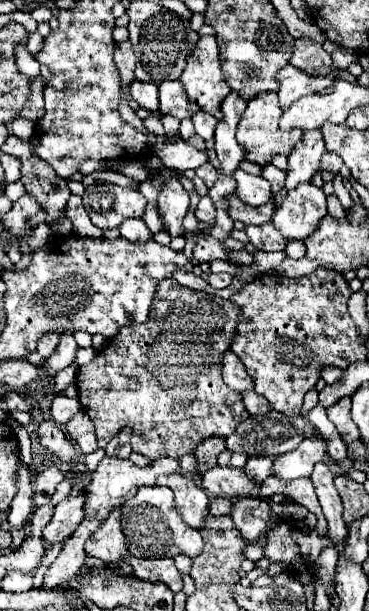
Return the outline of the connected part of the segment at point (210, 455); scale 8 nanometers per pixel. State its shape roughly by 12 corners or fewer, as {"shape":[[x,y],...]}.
{"shape":[[207,437],[197,445],[199,475],[217,465],[217,455],[225,451],[223,437]]}

